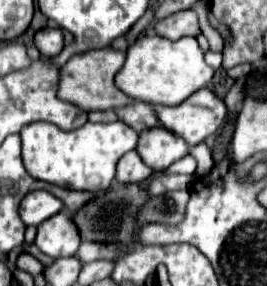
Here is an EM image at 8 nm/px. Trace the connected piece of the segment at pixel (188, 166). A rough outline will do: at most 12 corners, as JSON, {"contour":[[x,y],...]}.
{"contour":[[184,156],[164,174],[194,174],[196,160]]}

